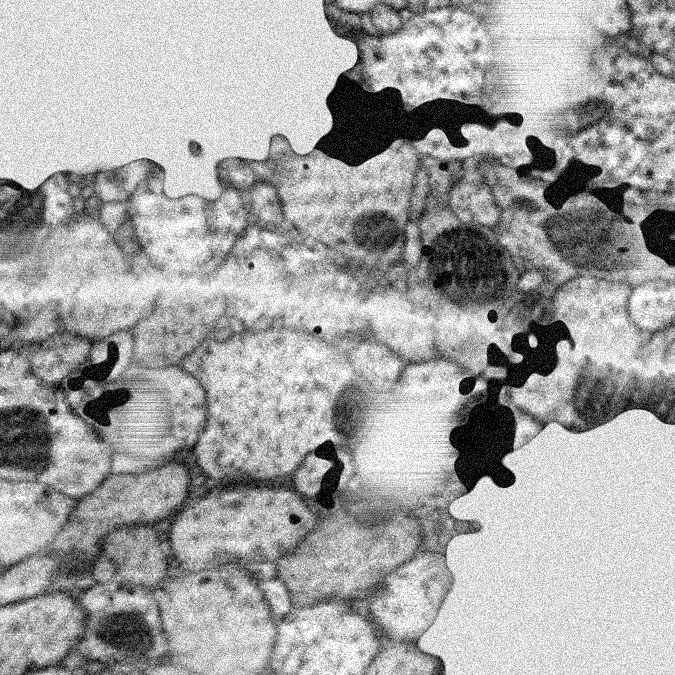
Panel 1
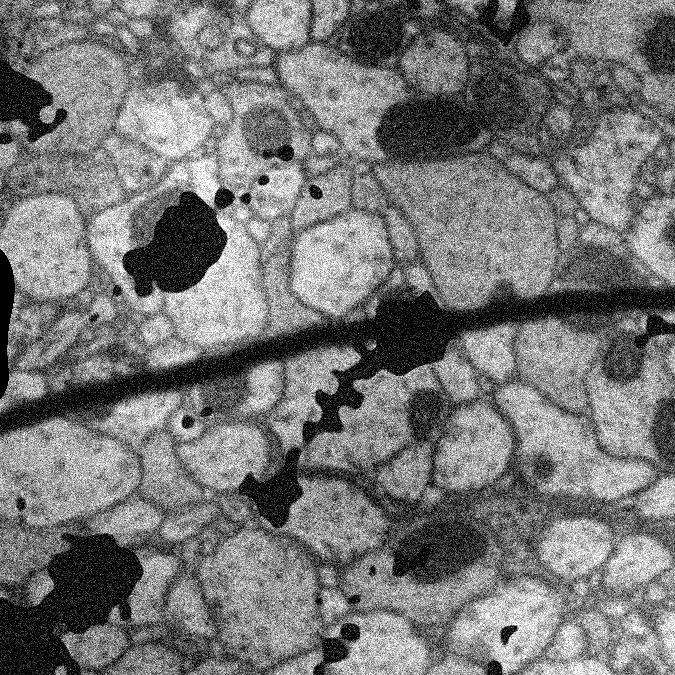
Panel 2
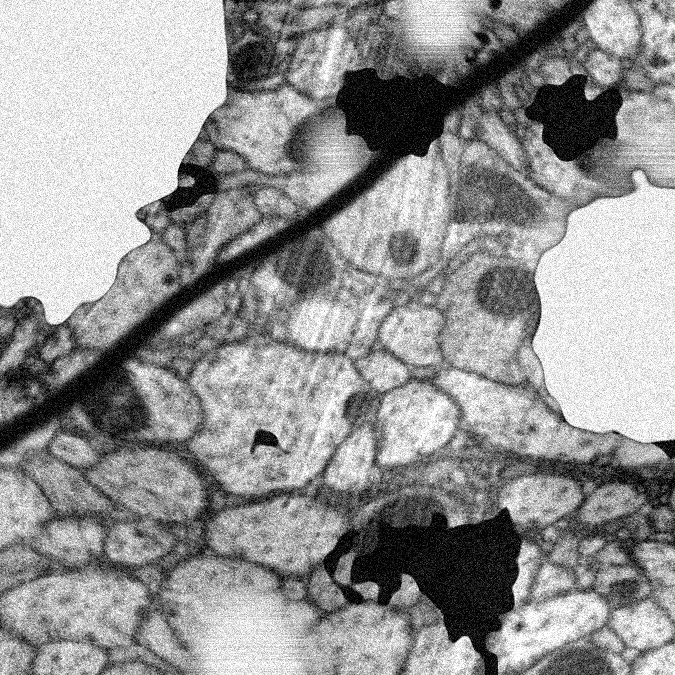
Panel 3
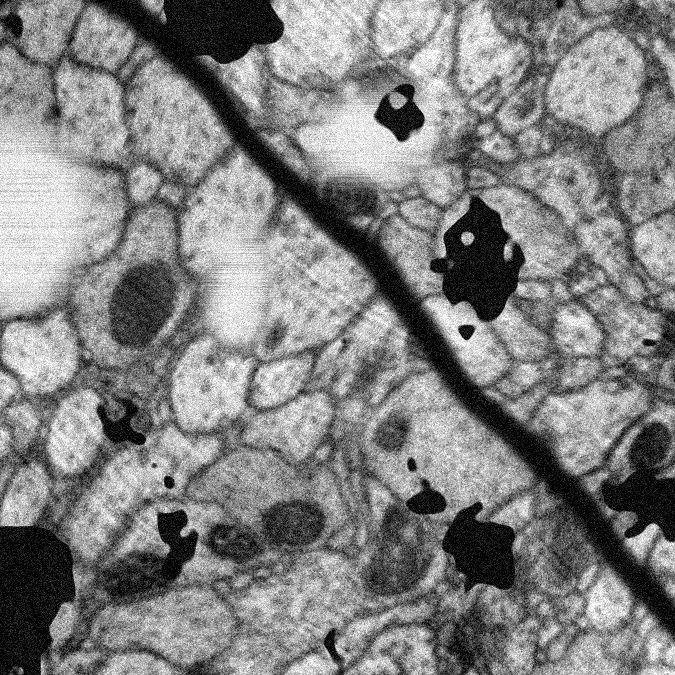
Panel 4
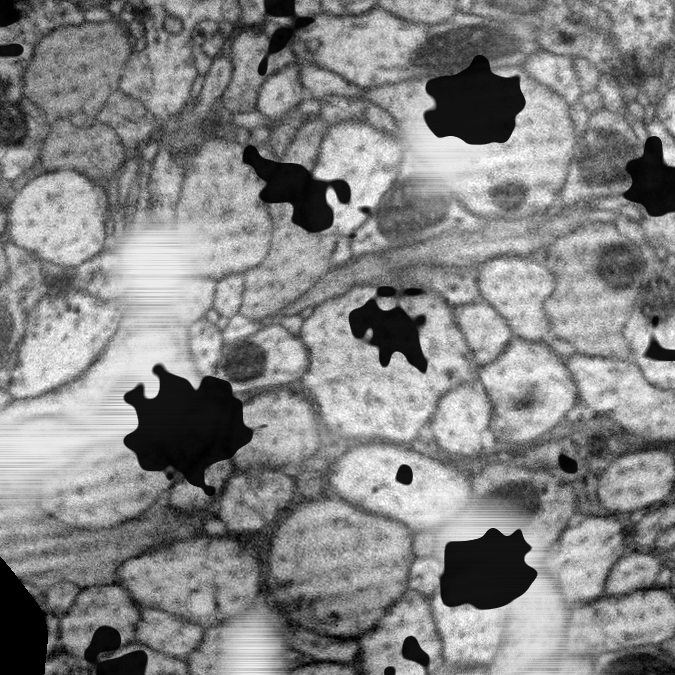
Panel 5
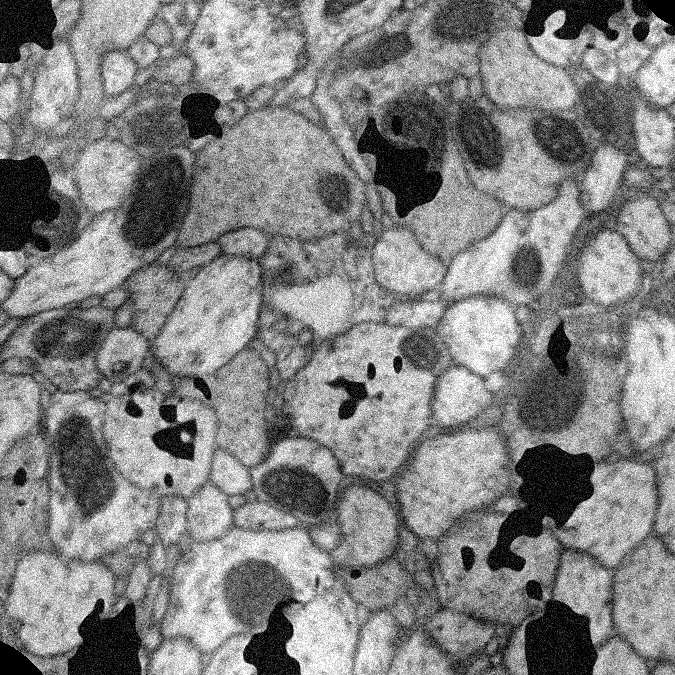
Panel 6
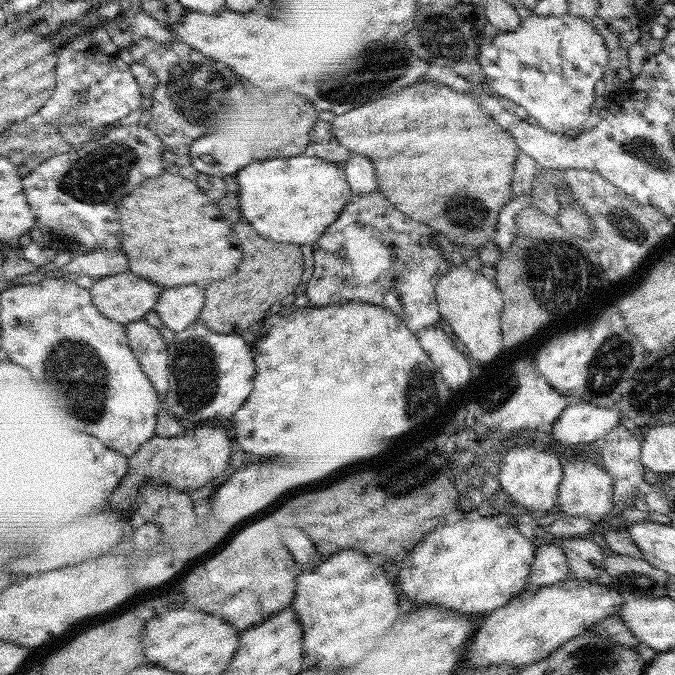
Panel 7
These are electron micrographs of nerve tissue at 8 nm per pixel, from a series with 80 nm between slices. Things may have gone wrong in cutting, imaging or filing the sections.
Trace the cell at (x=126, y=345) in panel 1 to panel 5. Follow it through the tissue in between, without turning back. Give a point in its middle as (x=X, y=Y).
(x=231, y=289)

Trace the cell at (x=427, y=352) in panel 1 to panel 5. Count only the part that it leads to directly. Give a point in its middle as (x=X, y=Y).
(x=516, y=286)

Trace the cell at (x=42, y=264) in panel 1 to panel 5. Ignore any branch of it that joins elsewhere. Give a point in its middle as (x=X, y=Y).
(x=224, y=226)

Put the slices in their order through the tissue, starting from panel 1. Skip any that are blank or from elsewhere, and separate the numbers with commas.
1, 7, 6, 2, 3, 4, 5

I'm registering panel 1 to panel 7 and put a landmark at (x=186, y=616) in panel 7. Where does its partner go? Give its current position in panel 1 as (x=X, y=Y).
(x=178, y=673)

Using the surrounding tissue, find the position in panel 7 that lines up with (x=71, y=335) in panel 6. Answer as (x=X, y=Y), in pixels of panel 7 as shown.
(x=208, y=96)

